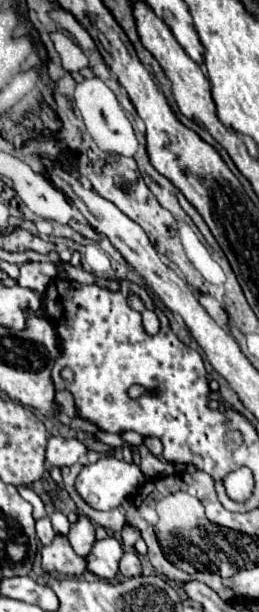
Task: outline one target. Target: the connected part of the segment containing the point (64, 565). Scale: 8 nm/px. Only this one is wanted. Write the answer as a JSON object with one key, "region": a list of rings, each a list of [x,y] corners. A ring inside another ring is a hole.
{"region":[[[56,535],[48,547],[42,547],[42,569],[62,575],[82,575],[86,571],[86,559],[80,559],[72,551],[64,535]]]}

